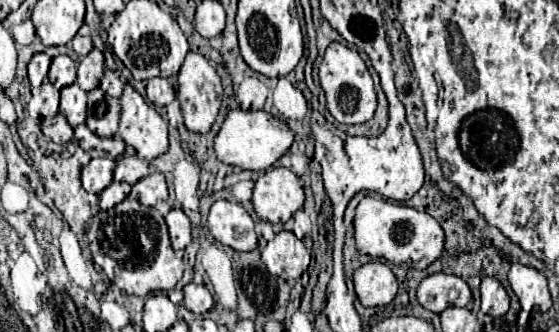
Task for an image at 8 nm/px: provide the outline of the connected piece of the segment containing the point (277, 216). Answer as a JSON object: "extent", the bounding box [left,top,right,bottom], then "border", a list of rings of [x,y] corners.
{"extent":[254,166,304,222],"border":[[[282,166],[270,168],[254,184],[254,212],[266,222],[288,222],[304,204],[304,190],[298,176]]]}

